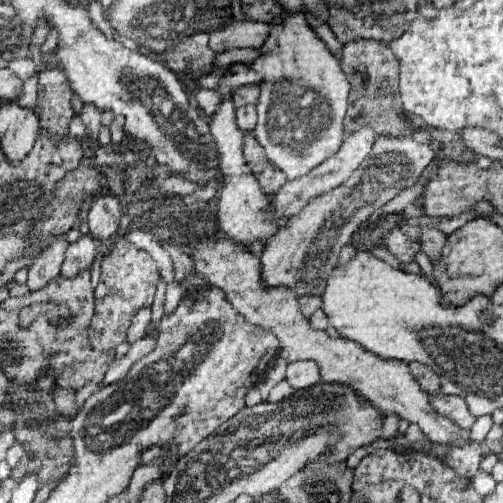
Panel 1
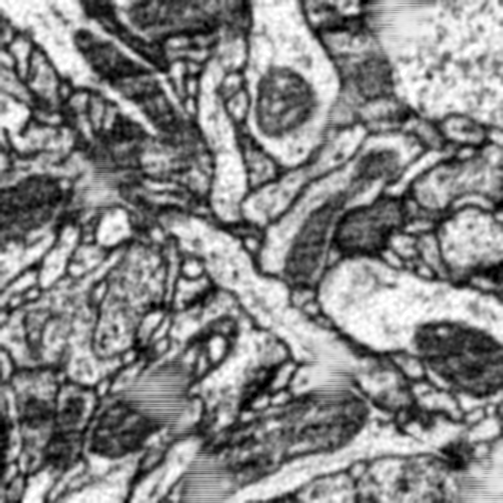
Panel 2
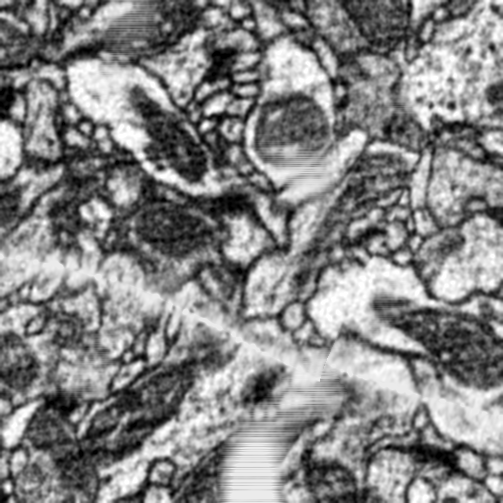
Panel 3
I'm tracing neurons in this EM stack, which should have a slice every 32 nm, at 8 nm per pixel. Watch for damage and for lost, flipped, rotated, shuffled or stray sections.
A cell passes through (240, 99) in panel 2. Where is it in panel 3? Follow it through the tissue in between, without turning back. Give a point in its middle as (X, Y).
(230, 131)

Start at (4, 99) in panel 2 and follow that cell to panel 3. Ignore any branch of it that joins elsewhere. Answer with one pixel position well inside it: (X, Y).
(4, 140)

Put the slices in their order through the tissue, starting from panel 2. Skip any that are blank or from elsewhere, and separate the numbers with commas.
2, 1, 3

